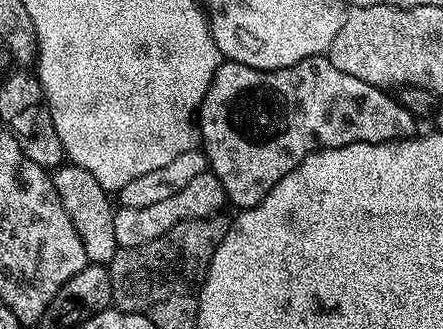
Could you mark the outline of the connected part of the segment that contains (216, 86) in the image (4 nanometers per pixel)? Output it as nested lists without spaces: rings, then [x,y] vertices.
[[[312,56],[295,66],[277,68],[273,72],[232,62],[222,62],[217,68],[207,94],[201,99],[199,140],[209,157],[209,171],[223,182],[226,201],[234,204],[234,209],[253,208],[263,202],[275,182],[295,170],[312,152],[348,144],[390,144],[393,140],[408,140],[418,135],[418,117],[403,108],[396,95],[359,78],[351,78],[344,67],[325,59],[329,58]]]

